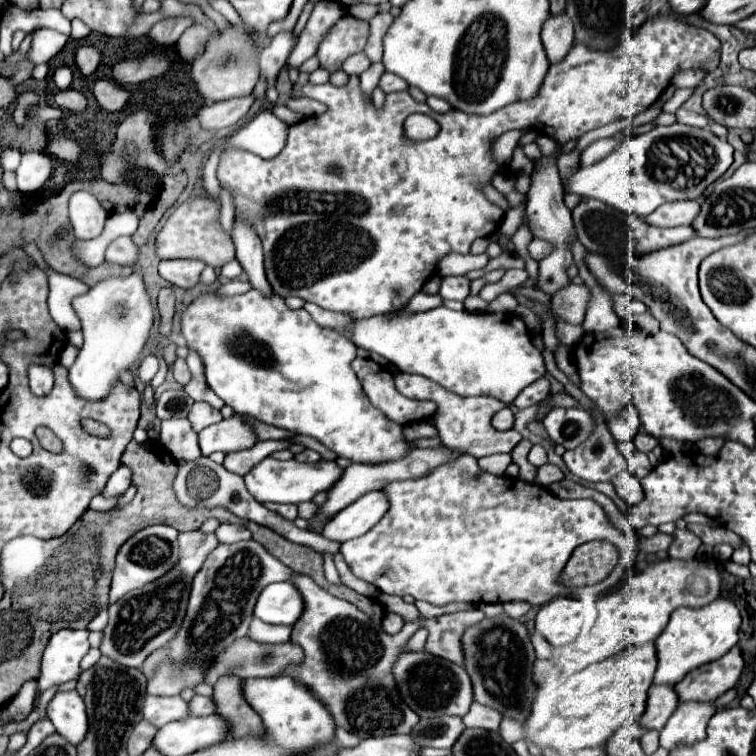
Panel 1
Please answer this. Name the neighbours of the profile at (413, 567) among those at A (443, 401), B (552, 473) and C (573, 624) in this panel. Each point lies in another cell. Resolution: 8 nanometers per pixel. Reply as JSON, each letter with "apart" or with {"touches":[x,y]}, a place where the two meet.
{"A":{"touches":[471,455]},"B":{"touches":[540,485]},"C":{"touches":[562,596]}}

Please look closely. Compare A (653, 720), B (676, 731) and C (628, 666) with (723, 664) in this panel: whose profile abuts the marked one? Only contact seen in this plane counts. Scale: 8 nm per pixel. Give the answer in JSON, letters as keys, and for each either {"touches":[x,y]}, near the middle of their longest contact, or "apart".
{"A":{"touches":[677,692]},"B":{"touches":[697,701]},"C":"apart"}

